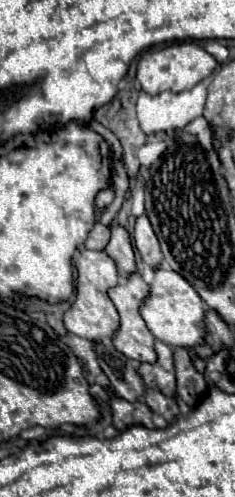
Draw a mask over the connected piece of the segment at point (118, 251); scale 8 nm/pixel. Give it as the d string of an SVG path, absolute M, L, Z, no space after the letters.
M111 226L111 240L109 240L105 252L115 260L117 272L119 272L121 278L131 276L133 272L137 272L131 238L129 238L129 234L127 234L125 228L121 228L121 226Z

